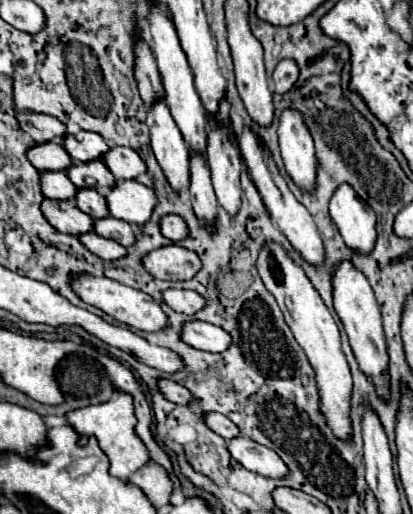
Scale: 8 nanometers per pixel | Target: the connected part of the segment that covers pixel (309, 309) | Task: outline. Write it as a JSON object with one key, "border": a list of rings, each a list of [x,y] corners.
{"border":[[[265,243],[257,257],[257,271],[263,279],[269,293],[277,299],[287,325],[291,327],[297,343],[307,353],[311,365],[315,367],[315,379],[321,395],[321,413],[325,415],[329,427],[339,439],[351,437],[351,421],[349,421],[349,399],[351,399],[351,373],[341,351],[339,329],[319,297],[317,289],[305,275],[305,271],[289,257],[289,253],[279,243]]]}

